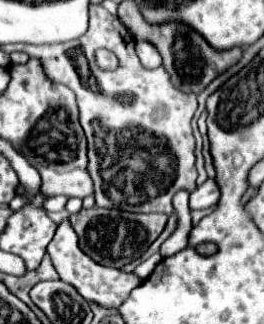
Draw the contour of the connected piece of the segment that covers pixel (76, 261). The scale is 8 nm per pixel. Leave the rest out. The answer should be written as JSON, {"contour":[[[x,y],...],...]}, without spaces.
{"contour":[[[68,219],[63,220],[58,225],[52,241],[47,246],[47,253],[52,258],[58,274],[60,274],[60,280],[72,284],[86,300],[98,302],[98,304],[102,304],[106,308],[118,308],[128,298],[132,288],[136,288],[140,284],[138,276],[126,274],[126,272],[116,270],[116,268],[108,268],[108,266],[102,266],[102,264],[96,264],[92,258],[88,258],[78,248],[78,236],[72,230]]]}

